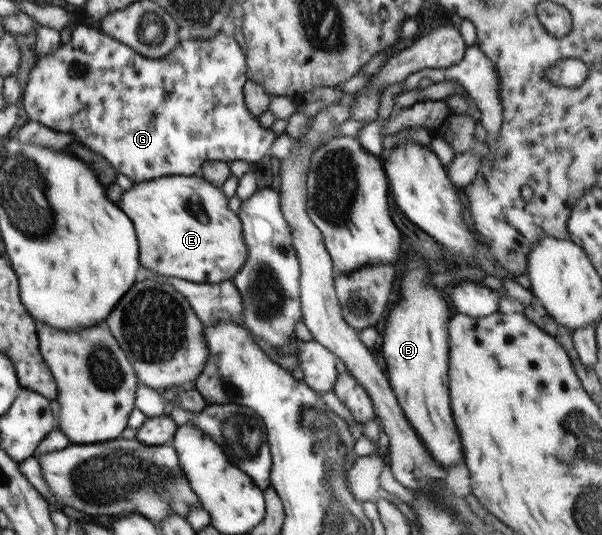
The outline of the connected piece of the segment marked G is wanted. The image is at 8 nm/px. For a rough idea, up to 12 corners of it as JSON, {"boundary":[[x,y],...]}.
{"boundary":[[86,25],[30,120],[133,183],[258,165],[279,136],[223,31],[158,59]]}

